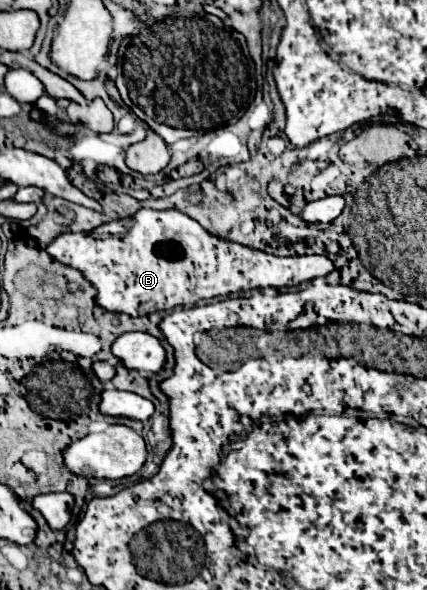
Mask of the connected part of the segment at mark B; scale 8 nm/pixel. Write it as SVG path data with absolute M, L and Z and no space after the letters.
M140 208L134 218L114 220L94 228L92 232L76 232L58 236L50 246L48 254L60 264L72 266L96 288L96 304L110 312L124 312L128 316L146 316L152 312L168 312L176 306L194 304L204 298L228 296L240 290L254 288L284 288L298 286L300 282L326 276L334 270L334 264L326 256L286 256L278 258L230 240L210 236L196 220L178 210L150 210Z

